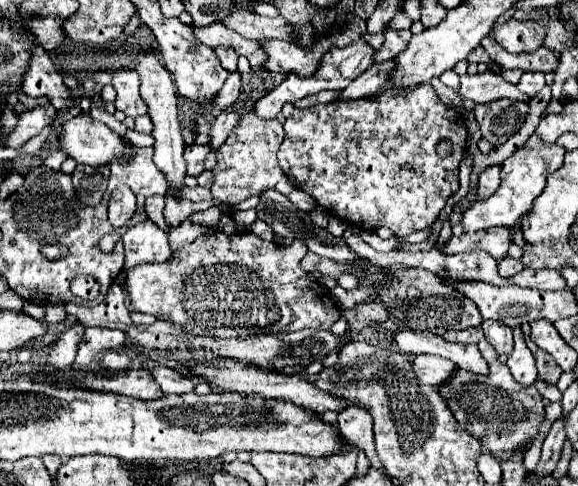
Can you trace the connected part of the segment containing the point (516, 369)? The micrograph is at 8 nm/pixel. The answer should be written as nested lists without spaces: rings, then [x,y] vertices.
[[[515,328],[513,334],[515,334],[515,348],[513,352],[509,354],[509,360],[507,360],[507,366],[515,378],[515,382],[519,382],[521,386],[531,386],[535,384],[537,380],[537,370],[535,370],[535,358],[531,354],[531,350],[527,348],[525,344],[525,338],[519,338],[519,330],[521,328]]]

